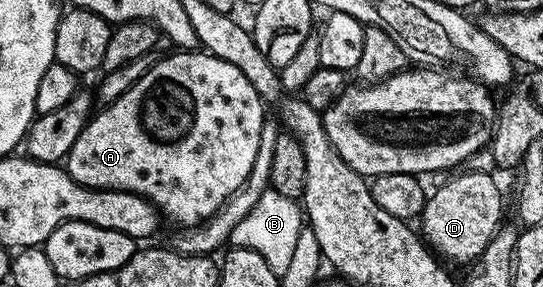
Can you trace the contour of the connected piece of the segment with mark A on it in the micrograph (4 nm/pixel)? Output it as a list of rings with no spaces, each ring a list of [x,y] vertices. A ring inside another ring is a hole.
[[[177,50],[172,54],[174,56],[169,56],[166,60],[158,59],[153,68],[147,70],[147,74],[143,74],[143,78],[139,78],[139,82],[135,82],[131,90],[127,90],[127,94],[120,96],[113,104],[104,105],[90,119],[83,134],[79,134],[75,146],[71,146],[67,157],[67,171],[73,181],[88,188],[113,188],[139,194],[144,200],[151,201],[164,219],[166,216],[167,219],[182,224],[180,226],[182,229],[193,230],[215,215],[217,209],[225,205],[225,202],[243,186],[243,182],[247,182],[247,174],[251,174],[251,166],[255,166],[255,154],[259,154],[261,131],[267,123],[266,105],[255,90],[255,86],[247,82],[239,66],[231,66],[231,62],[223,62],[223,58],[210,56],[204,50]]]

